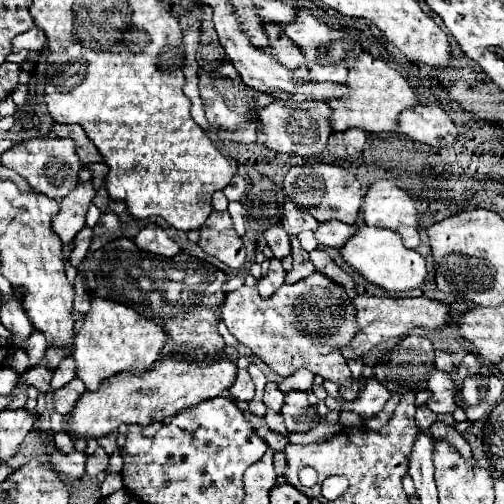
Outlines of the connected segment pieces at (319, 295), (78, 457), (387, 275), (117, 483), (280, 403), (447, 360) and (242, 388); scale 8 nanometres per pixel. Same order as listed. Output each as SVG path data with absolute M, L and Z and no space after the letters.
M314 271L298 283L284 283L270 299L262 299L256 287L244 285L226 295L224 305L220 305L220 315L228 331L280 377L286 379L304 367L322 379L334 381L340 389L352 387L354 377L342 355L342 347L358 331L356 305L346 295L346 289L332 283L326 275Z
M52 449L50 453L50 463L56 471L60 471L62 475L66 477L72 477L72 479L80 479L84 477L86 473L86 453L80 453L80 451L72 451L70 455L64 455L60 453L58 449Z
M360 227L358 233L340 249L344 261L348 265L352 265L356 271L360 271L364 275L366 281L384 287L386 291L394 291L394 293L404 293L404 291L412 291L412 289L420 289L426 283L426 261L424 257L414 251L404 247L400 235L396 235L396 231L388 231L388 229L376 229L376 227Z
M106 473L106 479L102 481L100 489L102 489L102 495L104 495L104 497L106 497L106 495L112 495L112 493L118 491L118 489L124 489L124 483L122 483L122 479L120 479L120 473Z
M266 383L264 389L264 405L272 411L280 411L284 407L284 393L280 391L278 383Z
M436 351L436 359L434 359L434 363L436 363L436 369L444 369L444 371L448 371L448 373L454 371L452 357L450 357L446 351Z
M238 369L238 375L230 387L230 395L240 401L250 401L254 397L254 393L256 393L256 389L254 389L254 381L252 381L250 373L246 369Z

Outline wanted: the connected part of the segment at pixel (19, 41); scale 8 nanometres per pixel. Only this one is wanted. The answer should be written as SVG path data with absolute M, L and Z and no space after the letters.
M32 27L30 31L24 31L24 33L16 35L16 39L12 43L12 51L22 51L22 49L40 51L40 49L44 49L44 45L46 45L44 31L40 31L38 27Z

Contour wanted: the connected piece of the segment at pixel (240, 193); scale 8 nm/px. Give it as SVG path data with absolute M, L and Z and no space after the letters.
M234 175L232 181L230 181L230 185L224 189L224 195L230 201L240 201L246 195L246 189L248 189L248 181L242 175Z

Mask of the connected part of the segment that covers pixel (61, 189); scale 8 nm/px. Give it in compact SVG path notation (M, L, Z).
M46 137L26 139L14 145L2 155L2 165L20 173L32 185L34 191L48 195L50 199L62 199L64 195L68 195L68 191L76 187L78 171L82 169L72 139L46 139Z

